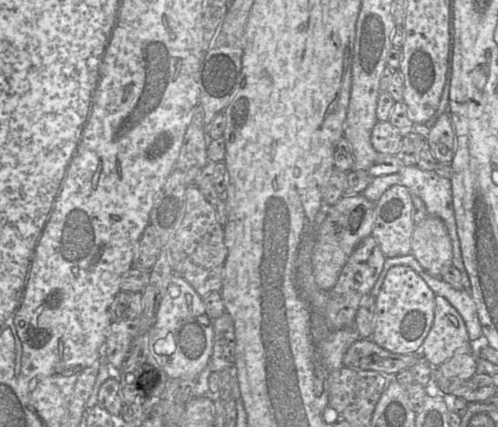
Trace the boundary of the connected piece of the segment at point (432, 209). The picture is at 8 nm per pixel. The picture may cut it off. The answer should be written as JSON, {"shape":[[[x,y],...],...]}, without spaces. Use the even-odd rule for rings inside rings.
{"shape":[[[416,166],[403,167],[398,174],[400,185],[423,200],[430,216],[444,222],[452,243],[452,265],[460,272],[466,272],[456,229],[450,179],[437,175],[434,170],[424,171]]]}

